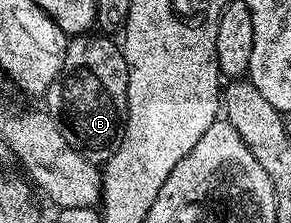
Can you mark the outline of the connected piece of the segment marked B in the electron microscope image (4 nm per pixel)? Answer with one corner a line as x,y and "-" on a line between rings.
73,36
69,38
69,47
63,60
63,68
59,76
49,86
49,93
44,95
44,109
59,124
59,132
63,132
63,140
75,148
87,160
98,164
109,161
109,157
119,148
125,131
125,118
129,114
127,108
127,80
129,66
125,63
125,52
120,45
112,42
112,37
93,38
94,36

